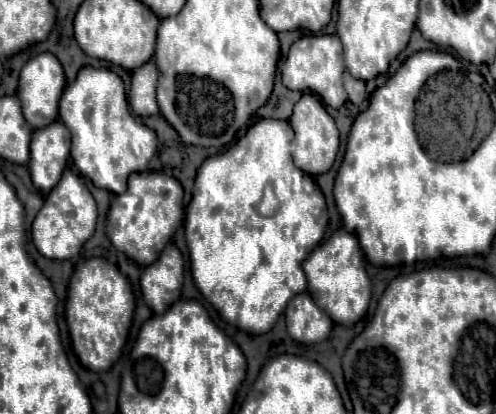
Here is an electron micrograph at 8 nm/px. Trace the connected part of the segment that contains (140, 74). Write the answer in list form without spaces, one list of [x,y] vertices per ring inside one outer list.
[[[146,61],[142,67],[132,71],[128,103],[136,115],[148,117],[160,113],[156,103],[156,85],[158,85],[158,69],[154,61]]]

